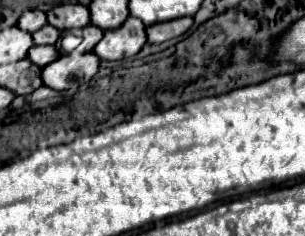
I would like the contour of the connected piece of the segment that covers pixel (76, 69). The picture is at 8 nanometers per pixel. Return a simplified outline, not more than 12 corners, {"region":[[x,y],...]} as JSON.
{"region":[[68,53],[42,67],[42,83],[62,91],[88,83],[94,53]]}

